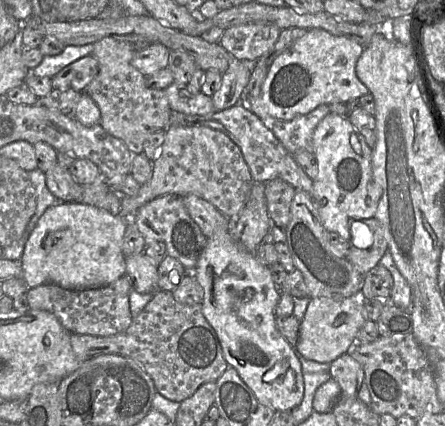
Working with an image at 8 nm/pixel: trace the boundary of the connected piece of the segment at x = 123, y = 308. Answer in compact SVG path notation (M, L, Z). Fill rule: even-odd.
M123 275L111 284L81 291L64 289L56 284L43 284L26 292L29 309L44 310L56 316L62 326L72 334L113 336L125 331L132 323L129 294L131 283Z

